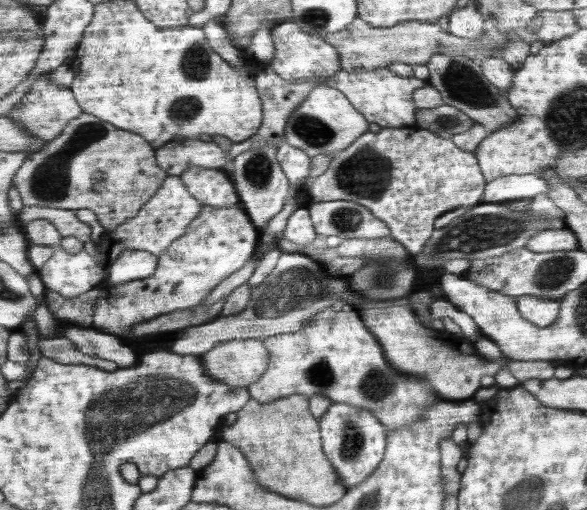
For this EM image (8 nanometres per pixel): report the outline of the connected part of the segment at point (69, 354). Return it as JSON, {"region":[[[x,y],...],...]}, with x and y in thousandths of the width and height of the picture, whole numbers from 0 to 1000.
{"region":[[[66,659],[66,686],[72,700],[109,712],[109,716],[148,716],[165,724],[193,729],[201,722],[196,712],[182,704],[172,704],[162,696],[138,692],[138,688],[111,659],[75,663]]]}

